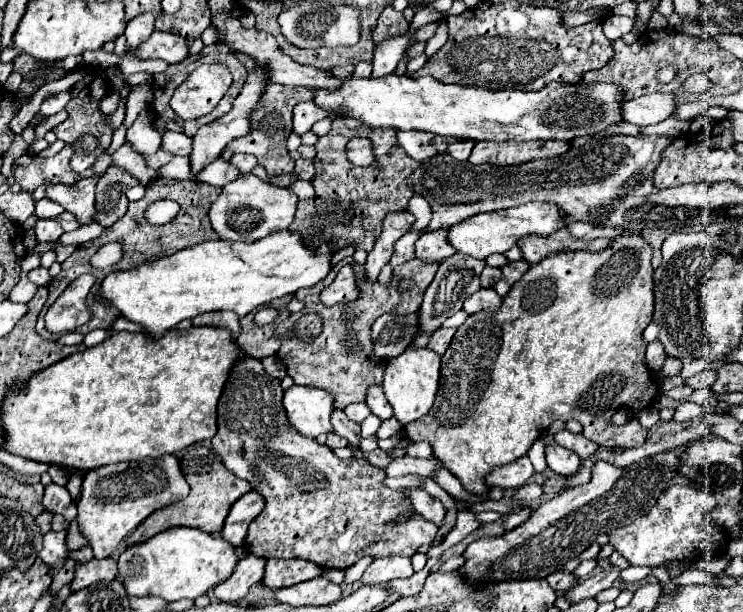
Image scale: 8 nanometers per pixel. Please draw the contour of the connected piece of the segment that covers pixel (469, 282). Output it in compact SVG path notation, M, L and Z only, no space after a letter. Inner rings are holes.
M456 252L450 260L444 260L440 264L432 284L428 286L428 290L424 294L424 302L418 310L418 316L422 320L422 332L438 330L446 318L450 318L454 312L458 312L462 308L462 302L480 288L480 274L482 274L484 266L486 266L484 260L472 258L472 256L462 256L460 252Z

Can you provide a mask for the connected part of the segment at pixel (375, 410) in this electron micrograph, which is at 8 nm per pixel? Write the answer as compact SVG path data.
M380 386L370 388L368 398L366 398L366 404L368 404L368 408L372 410L372 414L376 414L382 422L394 416L394 414L392 414L392 408L390 408L388 400L384 398L384 392L382 392L382 388L380 388Z

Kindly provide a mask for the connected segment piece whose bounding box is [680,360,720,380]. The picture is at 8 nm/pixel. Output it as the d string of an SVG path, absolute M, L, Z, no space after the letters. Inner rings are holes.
M692 360L692 362L686 362L686 364L684 364L680 376L686 380L686 378L698 374L698 372L704 370L704 368L716 368L716 366L720 366L720 364L718 364L718 362L708 362L708 360Z

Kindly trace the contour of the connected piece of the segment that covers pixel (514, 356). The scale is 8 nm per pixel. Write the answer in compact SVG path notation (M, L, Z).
M622 234L618 238L614 238L614 242L610 242L610 246L606 246L600 252L588 252L588 250L576 250L576 252L554 252L550 256L546 256L544 260L540 260L538 264L532 264L528 268L528 272L510 288L510 292L502 298L502 304L498 310L480 310L472 316L468 316L468 320L456 330L446 354L442 356L442 388L438 390L434 408L422 416L422 420L416 420L414 424L406 424L406 434L412 442L420 442L426 440L432 444L434 448L434 456L442 460L444 468L452 474L456 474L456 478L462 482L462 486L478 496L488 494L488 488L482 484L482 476L486 476L486 472L490 472L490 468L508 464L518 460L520 456L524 456L530 446L534 444L534 440L538 440L546 428L554 422L554 420L578 420L586 432L586 438L590 438L592 442L598 442L600 446L618 446L622 432L618 426L612 424L612 416L622 410L622 408L630 408L632 418L630 418L630 448L642 446L648 430L640 426L638 422L638 412L644 410L646 406L650 406L656 400L658 394L658 382L654 380L652 372L646 366L646 342L642 338L644 328L652 322L652 312L654 312L654 268L650 266L652 260L652 248L650 244L646 244L646 240L638 234Z

